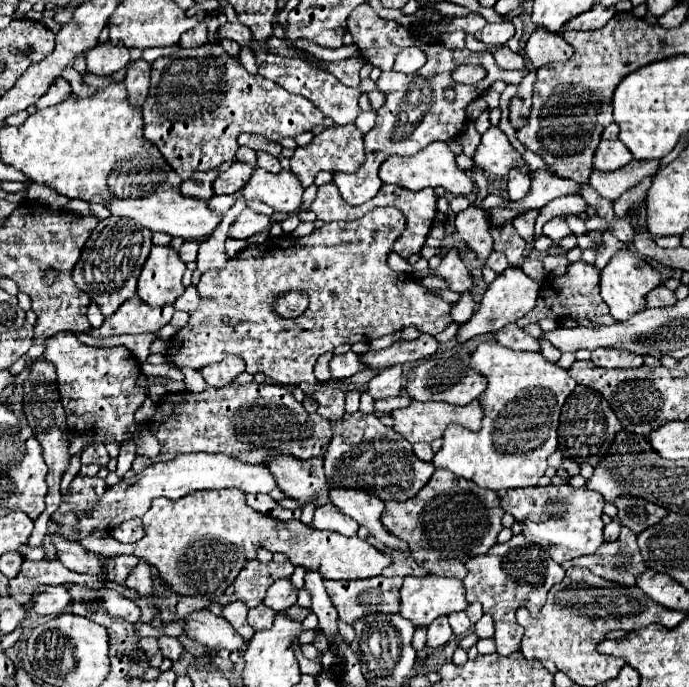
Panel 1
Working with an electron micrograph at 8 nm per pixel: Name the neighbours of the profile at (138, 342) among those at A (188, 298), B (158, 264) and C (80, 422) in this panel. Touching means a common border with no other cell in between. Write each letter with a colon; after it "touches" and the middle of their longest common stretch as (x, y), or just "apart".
A: apart
B: apart
C: touches (109, 348)

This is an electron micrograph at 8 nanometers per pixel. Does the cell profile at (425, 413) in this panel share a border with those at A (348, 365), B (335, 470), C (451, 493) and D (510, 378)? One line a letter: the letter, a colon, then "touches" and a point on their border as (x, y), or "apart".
A: apart
B: touches (402, 436)
C: apart
D: touches (464, 426)

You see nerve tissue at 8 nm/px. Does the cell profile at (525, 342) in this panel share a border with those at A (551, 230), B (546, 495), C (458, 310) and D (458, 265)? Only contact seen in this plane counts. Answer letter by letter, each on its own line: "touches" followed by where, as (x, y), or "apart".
A: apart
B: apart
C: apart
D: apart

